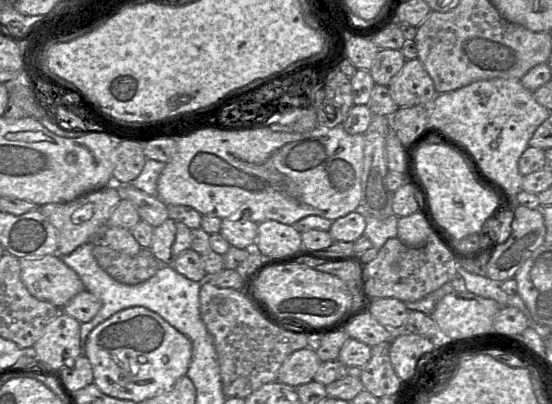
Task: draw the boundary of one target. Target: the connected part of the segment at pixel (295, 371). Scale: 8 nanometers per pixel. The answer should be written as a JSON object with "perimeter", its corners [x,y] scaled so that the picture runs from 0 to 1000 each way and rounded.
{"perimeter":[[[558,856],[533,869],[518,889],[505,916],[502,943],[531,958],[569,938],[582,891],[571,866]]]}

